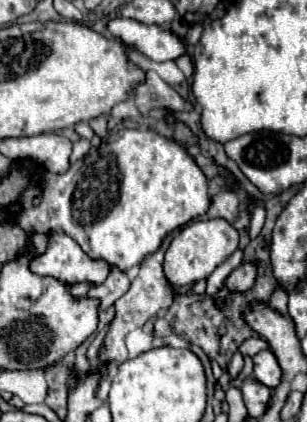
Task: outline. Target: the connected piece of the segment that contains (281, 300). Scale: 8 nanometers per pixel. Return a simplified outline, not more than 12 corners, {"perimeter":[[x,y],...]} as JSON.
{"perimeter":[[283,286],[269,298],[277,312],[287,314],[287,292]]}

